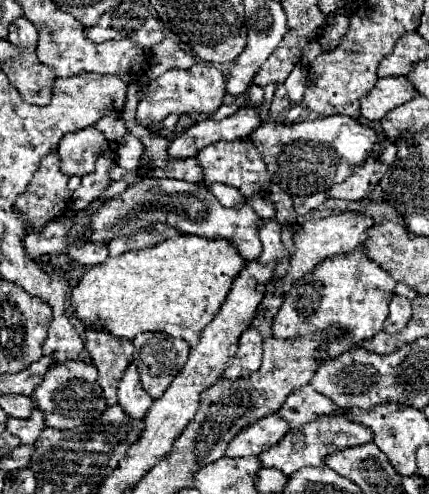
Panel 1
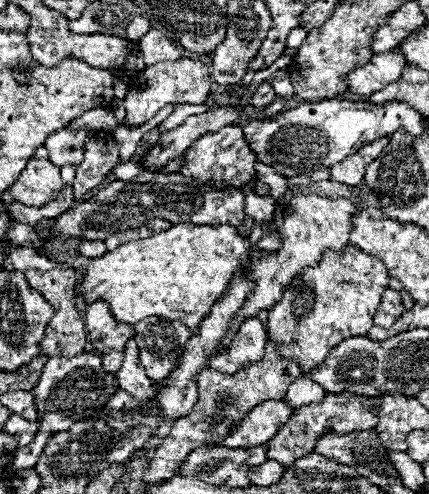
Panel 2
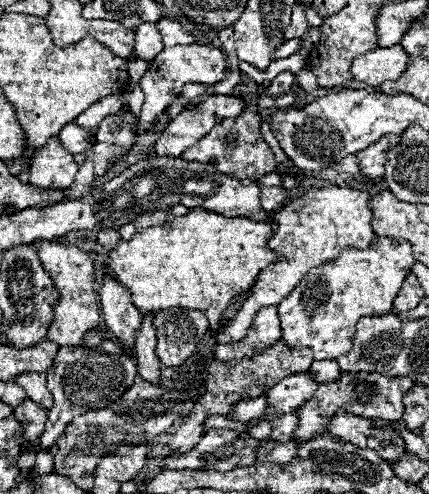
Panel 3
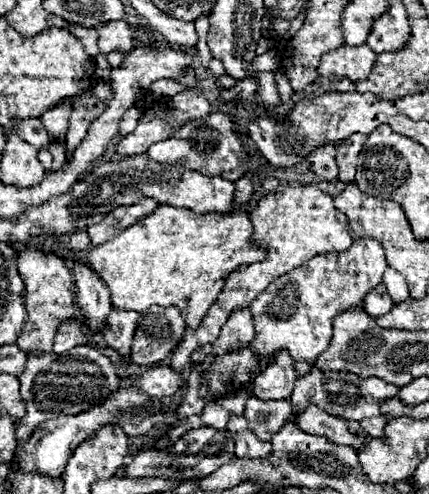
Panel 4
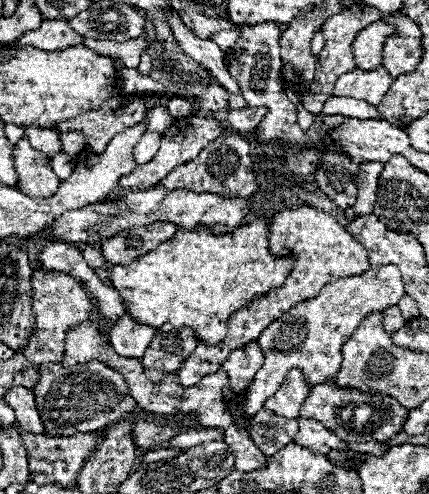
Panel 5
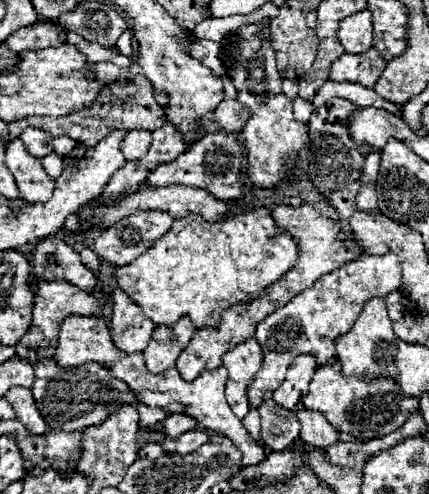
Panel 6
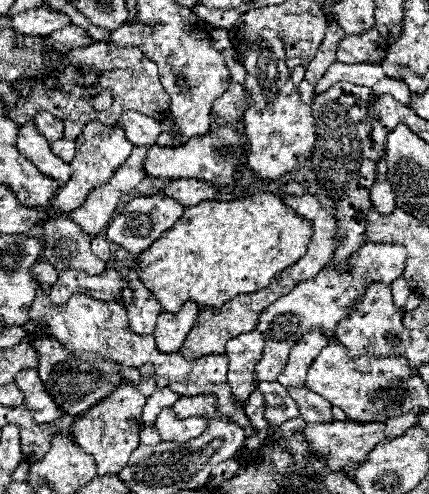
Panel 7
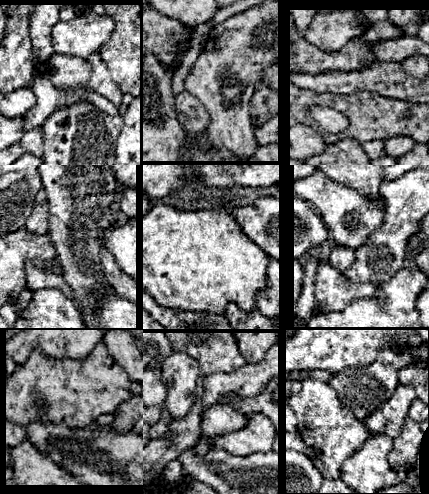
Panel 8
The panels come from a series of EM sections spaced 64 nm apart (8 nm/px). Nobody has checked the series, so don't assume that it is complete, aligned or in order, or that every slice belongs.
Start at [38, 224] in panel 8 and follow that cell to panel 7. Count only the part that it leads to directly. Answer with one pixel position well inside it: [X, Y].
[383, 201]

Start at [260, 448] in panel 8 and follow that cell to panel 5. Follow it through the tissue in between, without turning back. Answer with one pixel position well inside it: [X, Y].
[187, 439]

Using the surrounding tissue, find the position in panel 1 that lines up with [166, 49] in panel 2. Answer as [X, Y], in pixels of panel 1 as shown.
[174, 55]

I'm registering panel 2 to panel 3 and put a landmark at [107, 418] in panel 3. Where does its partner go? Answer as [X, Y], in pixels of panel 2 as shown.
[92, 431]

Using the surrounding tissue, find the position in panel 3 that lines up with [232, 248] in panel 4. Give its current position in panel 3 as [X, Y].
[259, 249]

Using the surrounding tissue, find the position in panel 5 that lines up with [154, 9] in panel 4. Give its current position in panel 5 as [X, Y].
[179, 27]

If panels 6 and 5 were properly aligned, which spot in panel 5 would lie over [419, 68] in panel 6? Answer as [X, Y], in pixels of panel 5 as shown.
[424, 81]

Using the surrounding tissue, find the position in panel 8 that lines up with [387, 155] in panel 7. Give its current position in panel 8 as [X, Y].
[37, 178]

